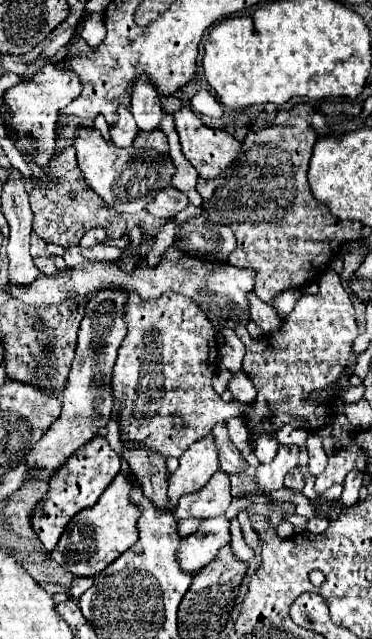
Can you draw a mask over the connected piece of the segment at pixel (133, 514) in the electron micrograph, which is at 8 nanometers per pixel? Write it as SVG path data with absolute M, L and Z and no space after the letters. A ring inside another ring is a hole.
M119 473L95 503L95 507L83 509L69 521L55 551L51 553L51 559L75 577L95 577L121 553L125 553L125 549L135 545L139 513L137 507L129 503L129 489L133 489L133 483L133 477Z

